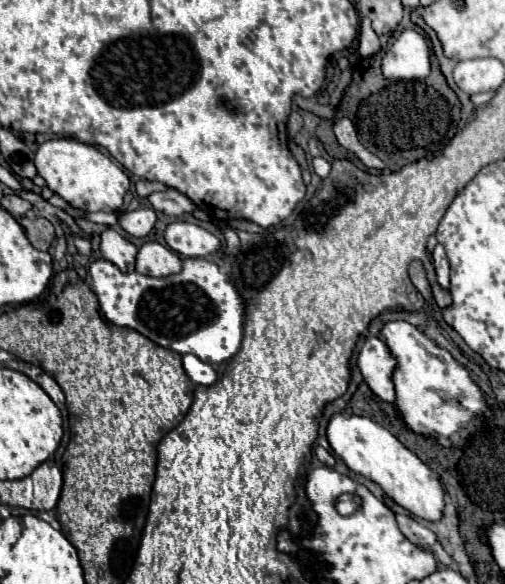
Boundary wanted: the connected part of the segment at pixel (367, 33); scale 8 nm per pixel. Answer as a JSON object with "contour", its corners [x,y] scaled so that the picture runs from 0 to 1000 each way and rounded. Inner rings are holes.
{"contour":[[[727,31],[715,34],[715,55],[711,55],[711,92],[719,99],[731,99],[754,86],[750,62],[735,48],[735,38]]]}

